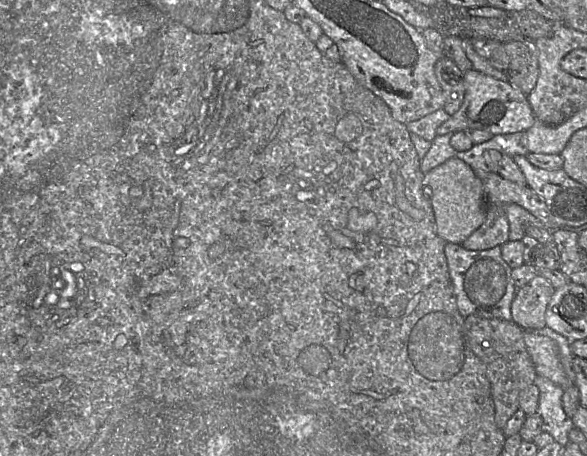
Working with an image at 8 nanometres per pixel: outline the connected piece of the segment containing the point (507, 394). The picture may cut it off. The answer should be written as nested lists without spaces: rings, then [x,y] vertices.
[[[470,315],[465,318],[465,329],[473,353],[484,363],[491,385],[495,407],[495,423],[504,430],[508,420],[519,409],[519,395],[537,376],[527,350],[523,329],[513,320],[483,318]]]

